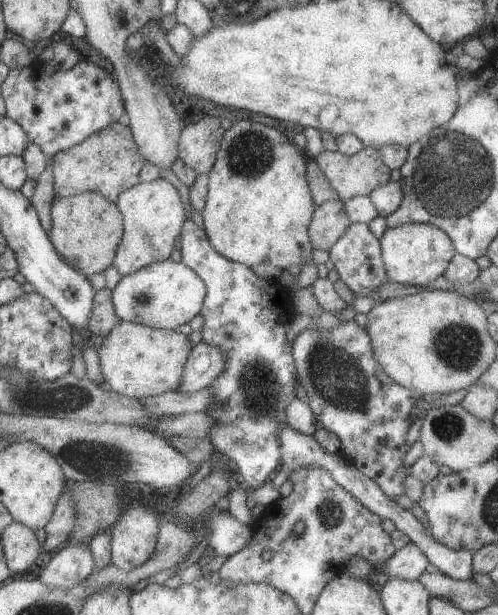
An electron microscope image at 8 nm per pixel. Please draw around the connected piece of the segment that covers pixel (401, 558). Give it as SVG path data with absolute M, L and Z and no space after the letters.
M407 543L403 548L395 550L384 565L378 570L390 578L402 578L403 580L415 580L428 565L427 557L415 546L415 543Z

